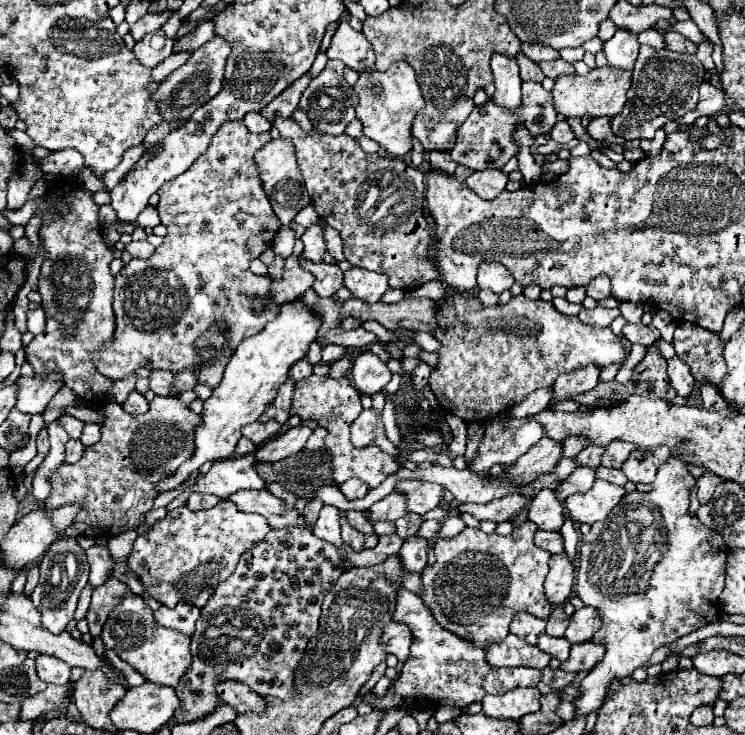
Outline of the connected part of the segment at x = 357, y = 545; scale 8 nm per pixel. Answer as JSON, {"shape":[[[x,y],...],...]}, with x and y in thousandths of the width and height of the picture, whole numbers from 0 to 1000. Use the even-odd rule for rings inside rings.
{"shape":[[[456,695],[456,720],[459,720],[459,733],[472,744],[472,747],[486,747],[486,741],[489,741],[489,728],[486,725],[481,725],[478,720],[472,720],[472,717],[467,717],[467,712],[464,712],[464,695]]]}

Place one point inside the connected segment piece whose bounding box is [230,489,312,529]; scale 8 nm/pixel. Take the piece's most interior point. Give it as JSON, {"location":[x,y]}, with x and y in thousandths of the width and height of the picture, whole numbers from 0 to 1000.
{"location":[374,702]}

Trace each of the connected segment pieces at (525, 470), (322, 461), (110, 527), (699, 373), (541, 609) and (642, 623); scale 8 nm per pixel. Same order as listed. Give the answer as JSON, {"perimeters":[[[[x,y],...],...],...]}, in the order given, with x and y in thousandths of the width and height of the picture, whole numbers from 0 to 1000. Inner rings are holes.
{"perimeters":[[[[728,595],[711,614],[706,614],[690,633],[679,638],[674,652],[690,652],[695,660],[706,660],[725,646],[744,644],[749,627],[754,624],[754,603],[744,603],[744,597]]],[[[424,581],[421,589],[416,592],[411,608],[400,619],[392,619],[389,624],[381,624],[381,627],[365,630],[365,633],[352,630],[346,635],[349,649],[357,657],[376,654],[384,660],[387,668],[416,682],[419,679],[416,665],[435,660],[435,652],[446,652],[443,614],[435,608],[435,595],[438,595],[438,584]],[[392,652],[395,652],[395,657],[384,657]]],[[[207,540],[201,546],[201,556],[193,565],[172,565],[164,559],[164,551],[145,548],[140,554],[142,573],[137,576],[137,595],[129,605],[115,608],[110,624],[99,633],[86,630],[70,646],[70,671],[62,679],[62,690],[83,690],[89,684],[110,684],[113,698],[107,698],[94,720],[89,720],[81,731],[126,731],[126,733],[148,733],[161,728],[177,717],[193,712],[193,701],[204,693],[204,682],[209,679],[207,657],[226,649],[231,641],[247,630],[260,614],[260,581],[268,576],[268,567],[252,556],[239,540]]],[[[910,439],[905,453],[907,483],[926,497],[926,505],[934,516],[934,524],[953,518],[961,527],[974,510],[974,494],[969,486],[972,469],[966,467],[964,453],[948,450],[932,439]]],[[[706,709],[685,728],[652,728],[644,720],[623,717],[607,733],[588,733],[583,741],[585,766],[566,777],[569,820],[583,842],[615,867],[650,880],[682,864],[685,842],[695,831],[709,831],[722,842],[736,842],[741,823],[730,810],[730,790],[738,777],[738,752],[717,739],[722,717]]],[[[910,619],[907,624],[897,624],[883,637],[875,665],[870,671],[840,671],[835,682],[824,690],[824,695],[819,695],[811,709],[797,712],[795,720],[779,733],[779,761],[770,804],[787,823],[797,823],[803,829],[808,839],[808,853],[797,861],[795,869],[813,880],[813,891],[779,927],[781,946],[770,954],[776,965],[773,973],[789,973],[808,962],[816,929],[821,924],[843,921],[851,910],[867,905],[883,880],[897,878],[910,867],[918,867],[964,842],[964,810],[972,801],[977,747],[961,722],[942,714],[923,695],[926,668],[934,660],[934,652],[923,641],[923,635],[926,630],[918,630]]]]}

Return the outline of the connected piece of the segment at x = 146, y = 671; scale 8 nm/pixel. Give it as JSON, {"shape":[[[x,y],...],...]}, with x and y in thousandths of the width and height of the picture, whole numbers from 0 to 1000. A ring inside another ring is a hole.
{"shape":[[[172,810],[161,823],[156,823],[145,845],[140,848],[134,867],[145,883],[153,883],[169,902],[174,902],[204,929],[236,935],[258,899],[255,867],[207,848],[204,829],[185,810]]]}

